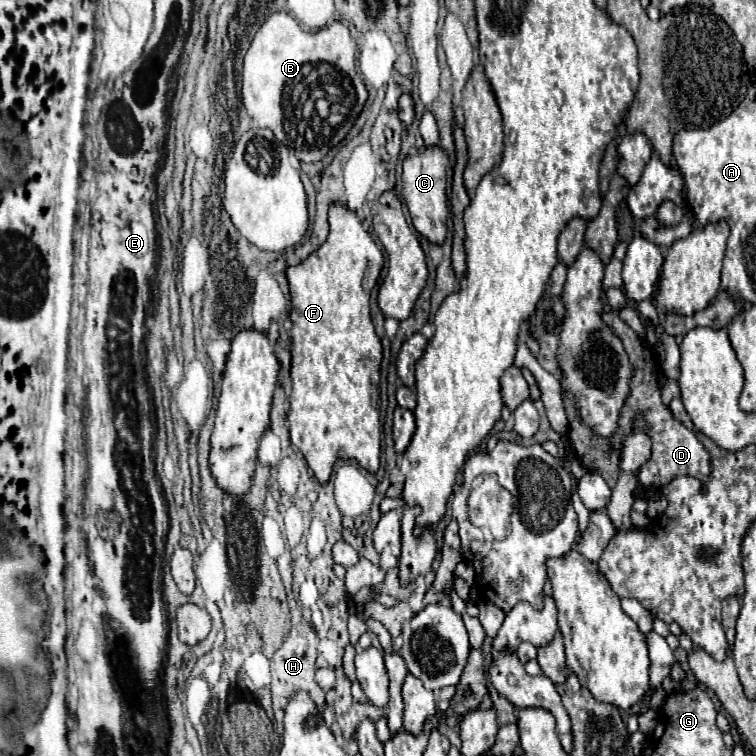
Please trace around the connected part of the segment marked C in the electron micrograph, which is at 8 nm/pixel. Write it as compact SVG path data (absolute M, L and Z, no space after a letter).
M430 146L420 150L414 158L404 160L402 174L402 196L408 204L410 218L418 234L426 236L432 244L444 244L446 240L446 222L448 222L448 198L446 198L446 166L448 158L440 146Z

